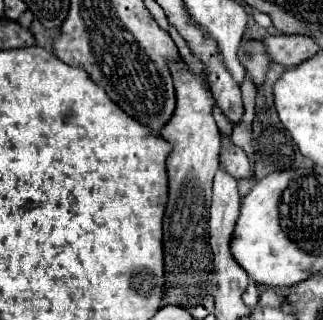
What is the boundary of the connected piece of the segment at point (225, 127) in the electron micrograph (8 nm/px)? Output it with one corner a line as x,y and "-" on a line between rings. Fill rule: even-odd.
216,105
214,106
213,116
220,132
226,134
226,136
230,136
230,134
232,134
233,125
224,118
224,115
218,110
218,106

